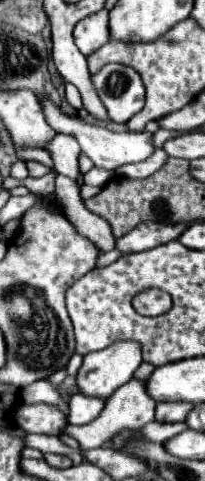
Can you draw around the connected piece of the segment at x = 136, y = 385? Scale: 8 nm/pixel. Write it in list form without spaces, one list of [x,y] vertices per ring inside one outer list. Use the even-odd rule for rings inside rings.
[[[130,379],[126,385],[122,385],[112,397],[106,399],[106,407],[100,413],[98,419],[94,419],[88,425],[68,425],[64,433],[72,435],[78,443],[82,451],[88,449],[98,449],[102,447],[108,439],[112,439],[112,435],[120,433],[122,429],[142,429],[146,423],[154,421],[154,409],[156,409],[156,401],[146,393],[146,383],[138,381],[138,379]]]

